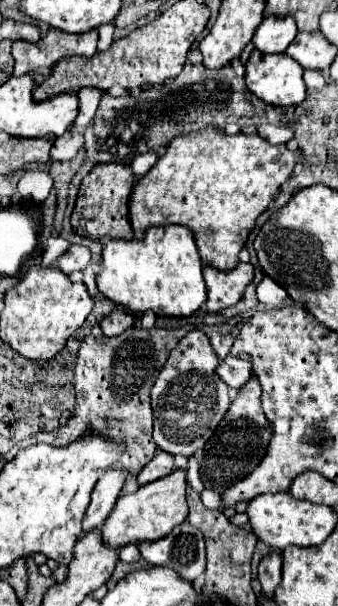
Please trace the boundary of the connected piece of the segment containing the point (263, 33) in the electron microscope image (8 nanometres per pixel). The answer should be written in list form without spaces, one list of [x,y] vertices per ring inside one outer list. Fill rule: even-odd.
[[[266,16],[254,34],[254,46],[262,52],[284,52],[296,38],[298,28],[290,16]]]

